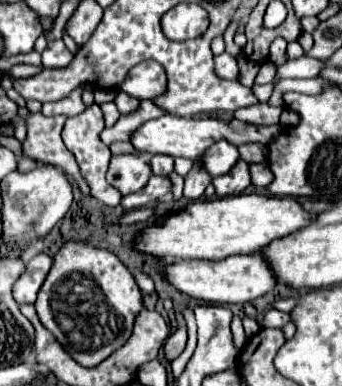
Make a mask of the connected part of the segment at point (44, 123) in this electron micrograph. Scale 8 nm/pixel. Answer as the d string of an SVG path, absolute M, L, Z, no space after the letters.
M31 116L27 118L27 138L21 146L21 152L25 158L33 158L41 164L51 164L51 166L59 166L65 174L73 176L73 180L77 182L79 190L83 196L91 196L89 192L89 184L85 182L85 178L79 172L77 160L75 156L65 148L63 140L61 140L61 130L65 124L67 116Z

